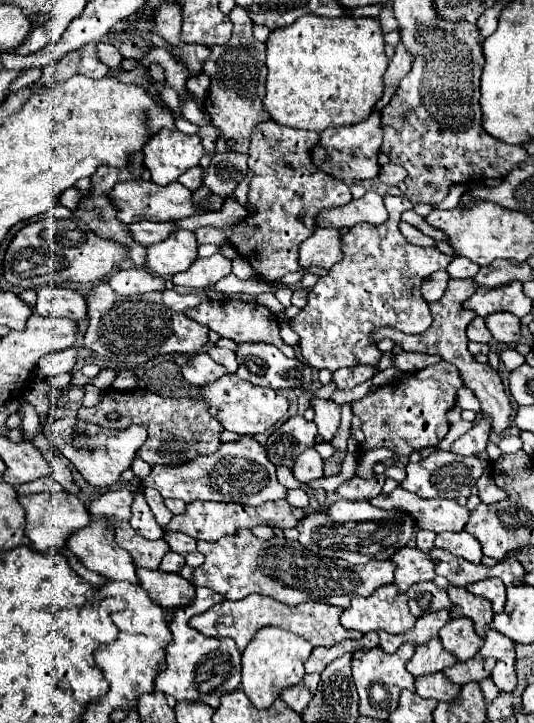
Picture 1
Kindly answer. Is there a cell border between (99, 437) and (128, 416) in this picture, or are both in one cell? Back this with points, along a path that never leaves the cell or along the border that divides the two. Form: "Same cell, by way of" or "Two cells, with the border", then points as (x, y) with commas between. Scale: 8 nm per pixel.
Two cells, with the border (74, 415), (77, 418), (79, 418), (79, 420), (84, 420), (88, 423), (98, 424), (103, 428), (109, 428)

